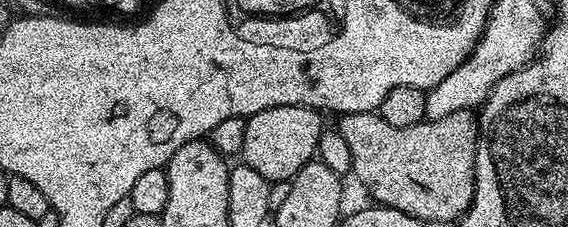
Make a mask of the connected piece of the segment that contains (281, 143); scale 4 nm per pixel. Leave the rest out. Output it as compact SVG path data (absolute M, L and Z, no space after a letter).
M298 105L262 109L262 113L247 116L243 162L262 173L269 183L292 180L307 163L313 162L320 135L326 129L326 123L320 119L321 112Z

